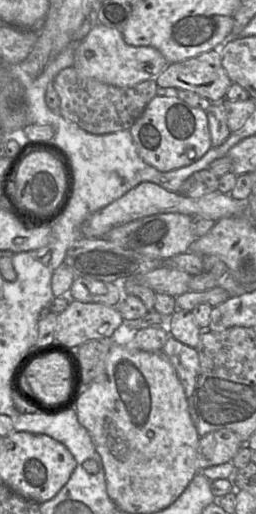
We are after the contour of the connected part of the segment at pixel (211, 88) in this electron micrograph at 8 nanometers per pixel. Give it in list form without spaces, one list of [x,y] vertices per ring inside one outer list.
[[[210,50],[181,62],[171,63],[156,77],[161,88],[193,91],[212,102],[222,102],[232,81],[222,65],[220,50]]]

